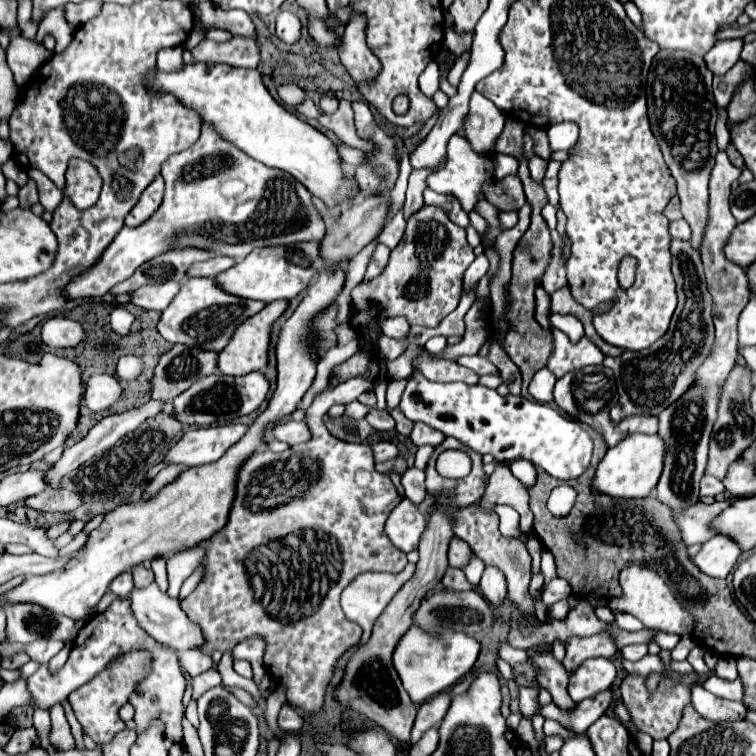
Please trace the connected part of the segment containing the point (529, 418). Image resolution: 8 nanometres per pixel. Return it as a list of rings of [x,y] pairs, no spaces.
[[[415,374],[399,404],[401,412],[413,422],[425,422],[445,436],[453,436],[477,454],[491,452],[499,462],[529,460],[559,480],[579,478],[593,452],[593,442],[579,422],[559,414],[547,404],[525,400],[523,396],[501,396],[497,390],[465,382],[431,382]]]

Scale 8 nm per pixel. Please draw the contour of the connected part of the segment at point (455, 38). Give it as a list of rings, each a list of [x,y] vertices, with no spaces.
[[[453,23],[447,25],[444,32],[447,33],[444,35],[443,44],[454,53],[455,60],[471,48],[473,34],[457,34]]]

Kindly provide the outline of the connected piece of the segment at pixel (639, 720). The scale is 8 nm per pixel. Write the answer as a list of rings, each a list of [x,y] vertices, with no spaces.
[[[629,674],[621,684],[621,700],[627,706],[631,722],[635,724],[637,730],[643,730],[643,732],[651,734],[657,740],[667,738],[677,728],[677,724],[681,720],[681,712],[683,712],[685,704],[691,700],[691,688],[695,684],[701,684],[703,678],[705,676],[701,676],[701,674],[683,674],[681,684],[675,684],[669,676],[665,676],[663,684],[659,684],[659,688],[653,694],[649,694],[645,690],[645,676]]]

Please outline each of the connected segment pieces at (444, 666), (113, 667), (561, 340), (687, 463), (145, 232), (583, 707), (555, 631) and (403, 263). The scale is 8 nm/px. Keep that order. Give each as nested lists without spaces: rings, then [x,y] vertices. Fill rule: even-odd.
[[[411,626],[407,634],[399,640],[393,652],[393,664],[399,672],[399,678],[411,696],[411,700],[419,706],[427,698],[455,686],[467,672],[473,670],[479,656],[479,642],[461,632],[441,632],[441,636],[433,638],[425,634],[421,628]]]
[[[133,650],[127,652],[115,660],[111,660],[111,664],[107,664],[105,670],[101,670],[95,680],[83,684],[81,688],[73,690],[69,694],[69,702],[73,706],[73,712],[77,716],[77,720],[83,722],[83,730],[87,736],[91,736],[95,740],[95,744],[107,744],[117,732],[121,732],[125,728],[125,722],[119,718],[119,708],[129,702],[129,696],[135,692],[135,688],[139,686],[139,682],[143,682],[151,672],[151,652],[145,650]]]
[[[553,328],[555,336],[555,350],[551,354],[551,360],[547,362],[547,368],[557,376],[565,376],[571,370],[579,370],[585,366],[599,366],[603,362],[603,352],[589,340],[583,338],[579,344],[573,344],[563,332]]]
[[[725,152],[717,154],[717,164],[711,172],[709,182],[709,224],[703,238],[703,266],[707,276],[707,286],[713,296],[713,324],[715,324],[715,342],[711,348],[711,354],[705,358],[705,362],[699,366],[695,374],[693,386],[673,404],[669,404],[659,414],[659,434],[663,434],[663,440],[667,442],[667,460],[663,468],[663,476],[655,488],[657,498],[667,504],[673,512],[685,512],[687,508],[695,506],[699,502],[699,482],[705,476],[707,458],[709,458],[709,440],[713,434],[713,426],[717,420],[719,400],[723,394],[723,386],[735,368],[737,358],[737,320],[741,310],[749,302],[749,284],[747,284],[747,272],[743,266],[733,264],[725,256],[725,246],[729,244],[731,232],[737,226],[737,220],[729,212],[729,192],[731,182],[739,178],[741,170],[729,164],[729,158]]]
[[[209,126],[201,128],[201,138],[191,148],[171,156],[163,164],[161,176],[165,180],[165,198],[159,212],[139,228],[125,226],[99,262],[63,288],[65,298],[103,296],[117,282],[129,278],[143,262],[167,252],[167,248],[197,246],[243,260],[257,246],[321,240],[327,232],[323,216],[303,184],[291,174],[251,160],[233,144],[219,140]],[[265,190],[269,190],[269,198]]]
[[[611,688],[609,690],[603,690],[597,696],[579,702],[577,708],[575,708],[575,712],[573,712],[573,718],[571,718],[569,712],[559,710],[553,702],[545,704],[541,708],[541,714],[543,714],[543,718],[553,718],[553,720],[561,722],[565,728],[571,728],[571,730],[583,734],[595,720],[599,720],[607,712],[607,708],[611,708],[613,698],[615,696],[613,696],[613,690]]]
[[[581,600],[577,604],[577,608],[573,608],[567,614],[565,622],[553,620],[553,624],[545,624],[543,630],[547,634],[547,642],[553,642],[555,638],[569,638],[569,636],[593,636],[597,632],[603,632],[607,628],[607,624],[603,624],[595,612],[593,606],[587,600]]]
[[[423,206],[421,210],[417,210],[415,214],[409,216],[407,220],[407,230],[401,238],[401,242],[397,244],[397,248],[391,252],[391,258],[389,258],[389,264],[387,268],[373,280],[363,280],[361,284],[357,284],[353,290],[351,290],[351,298],[353,298],[353,318],[351,318],[351,326],[359,332],[361,340],[363,340],[363,346],[343,364],[335,366],[331,370],[331,380],[329,380],[329,390],[339,386],[341,382],[347,382],[349,378],[355,378],[355,376],[363,376],[367,370],[369,370],[369,364],[371,360],[375,358],[375,342],[383,336],[381,332],[381,322],[385,318],[393,318],[393,316],[403,316],[407,318],[407,322],[411,326],[429,326],[429,328],[435,328],[449,312],[453,312],[459,304],[459,286],[461,286],[461,278],[463,278],[463,272],[467,270],[467,266],[475,260],[475,254],[473,254],[473,248],[469,246],[467,238],[465,238],[465,228],[457,226],[455,222],[449,220],[449,214],[441,208],[441,206]]]

